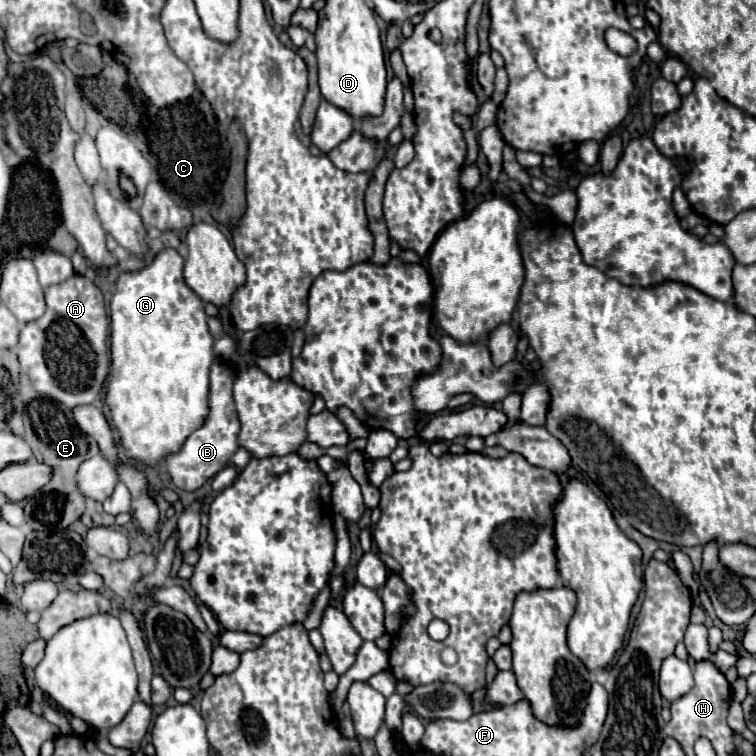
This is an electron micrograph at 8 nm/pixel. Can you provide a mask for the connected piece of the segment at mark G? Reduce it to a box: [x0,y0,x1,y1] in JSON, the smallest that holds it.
[105,249,213,467]

